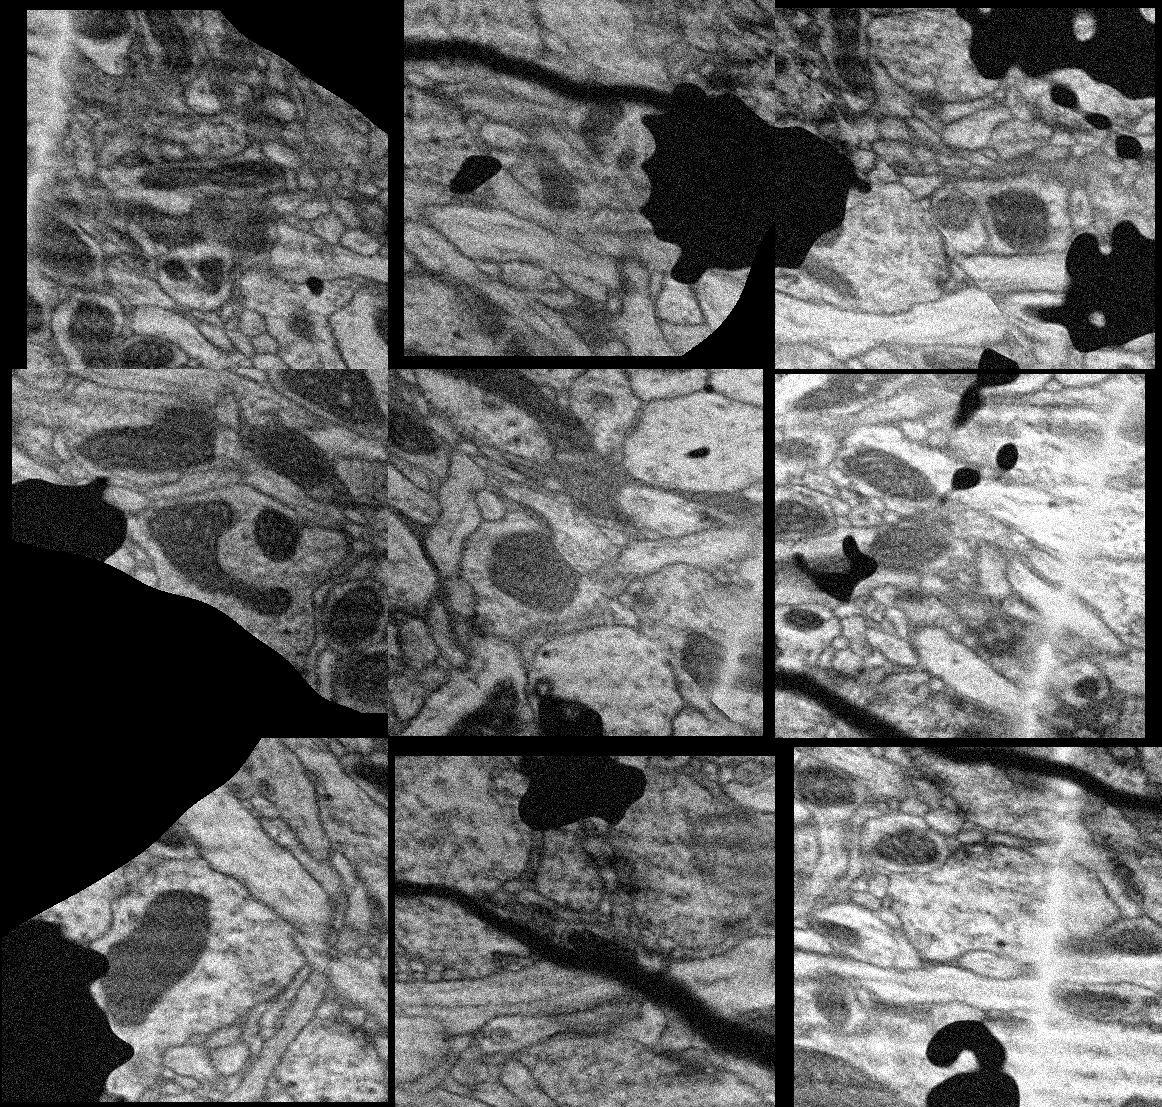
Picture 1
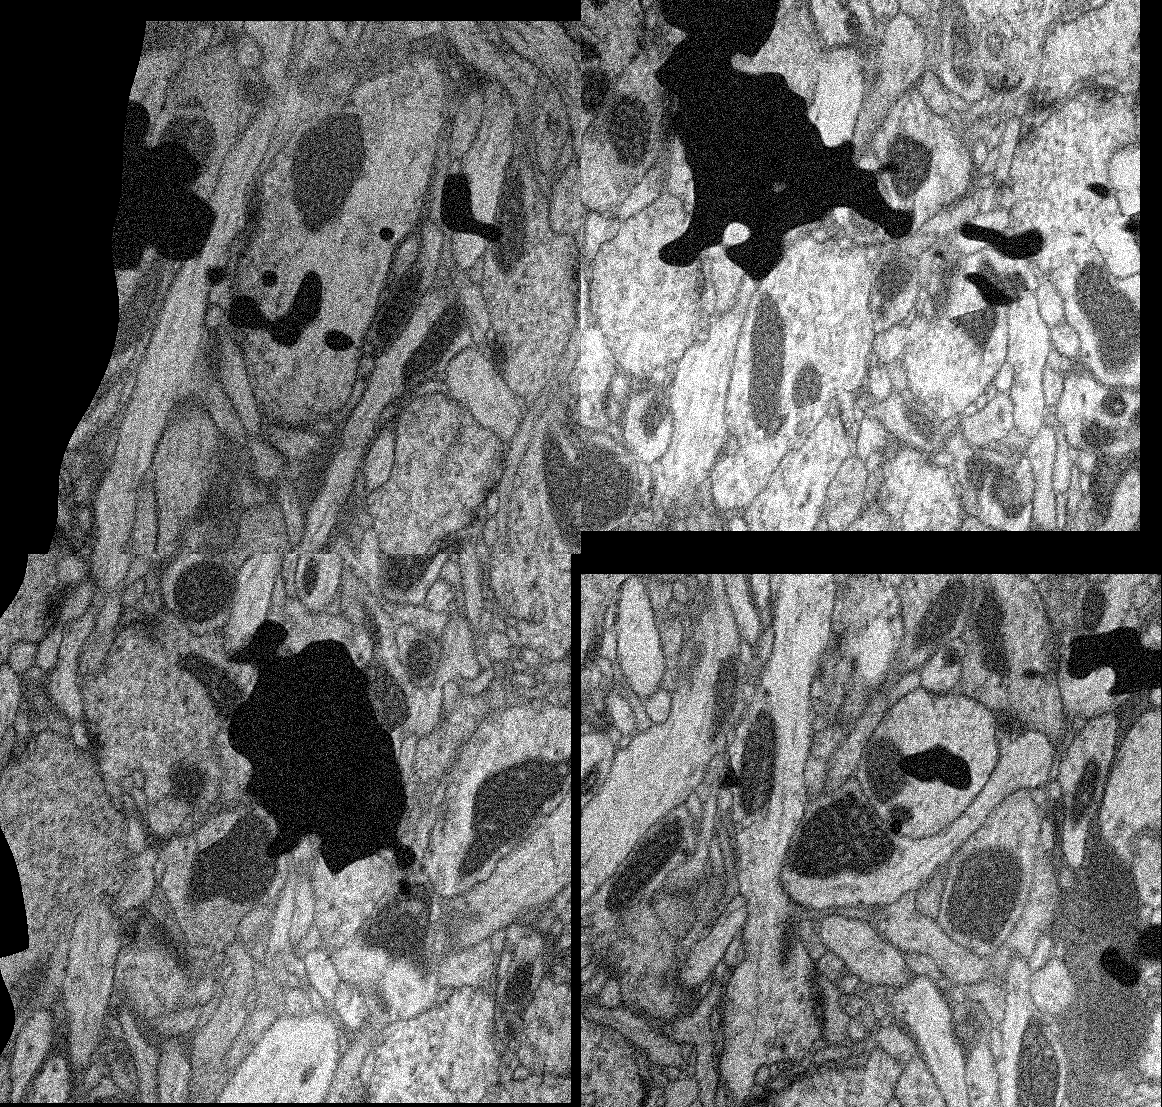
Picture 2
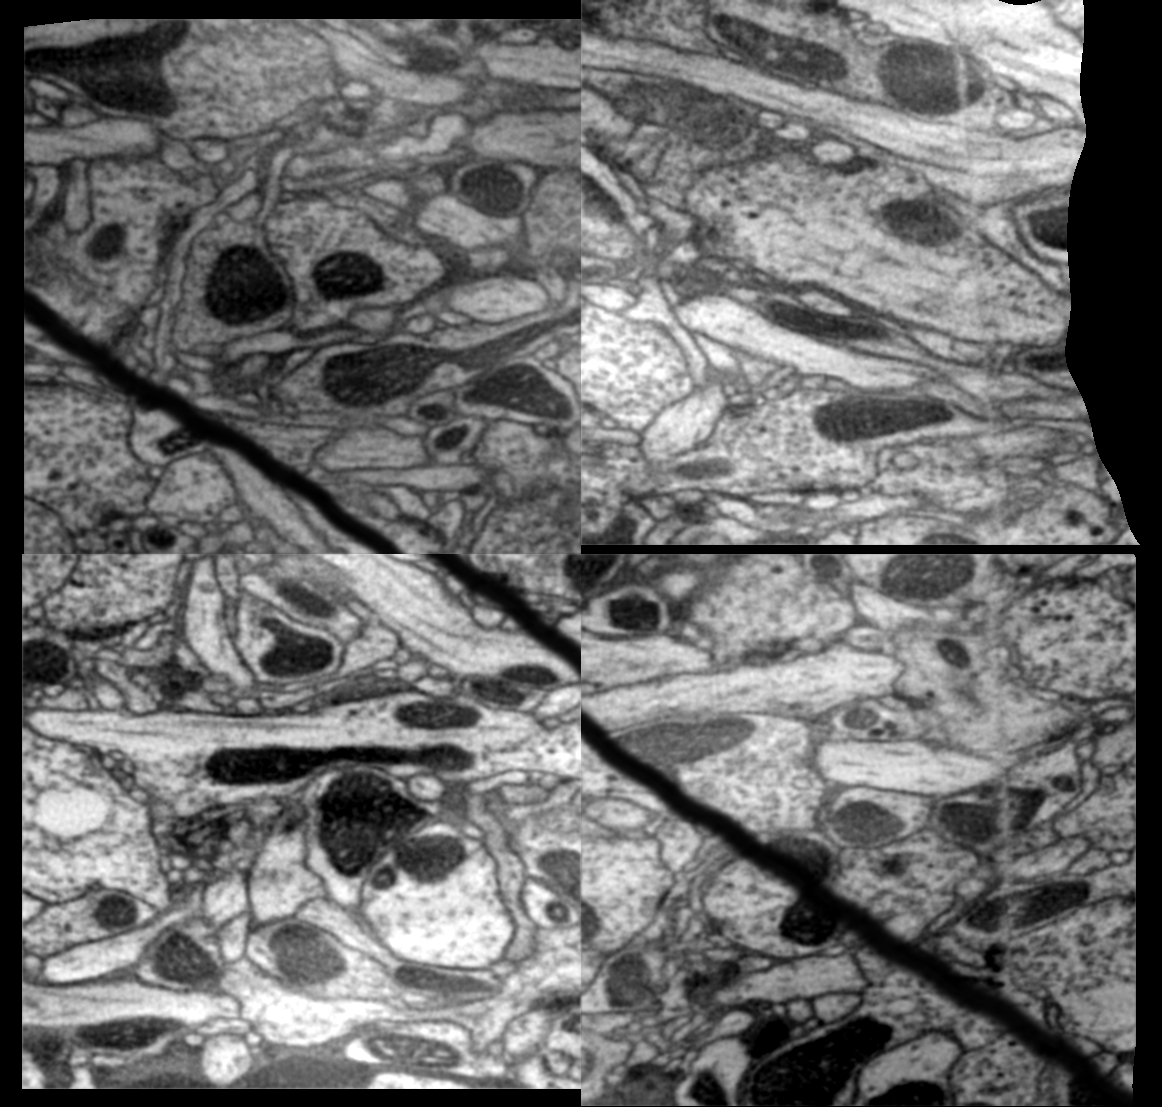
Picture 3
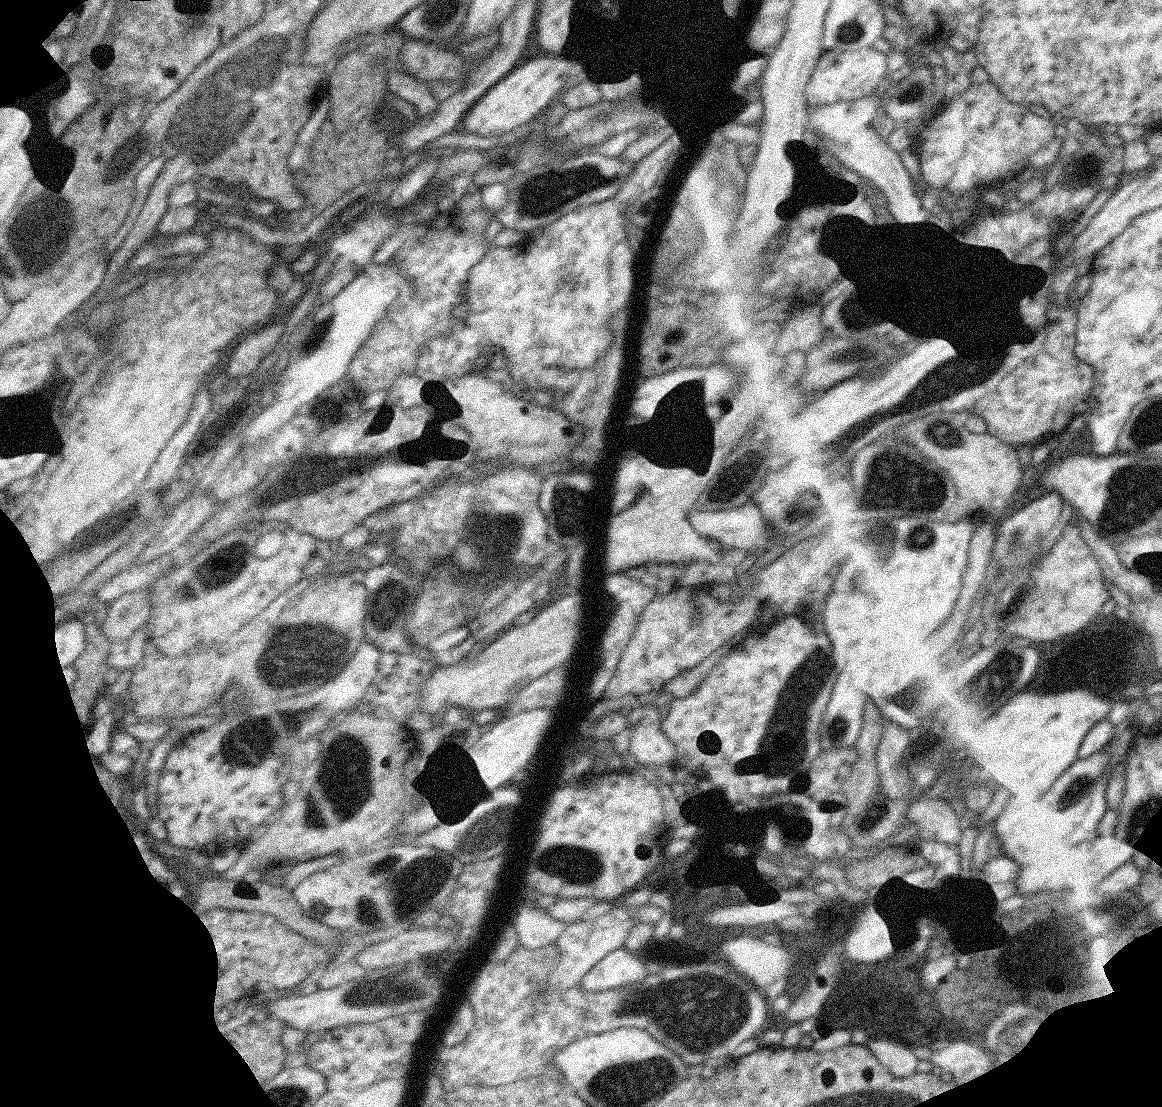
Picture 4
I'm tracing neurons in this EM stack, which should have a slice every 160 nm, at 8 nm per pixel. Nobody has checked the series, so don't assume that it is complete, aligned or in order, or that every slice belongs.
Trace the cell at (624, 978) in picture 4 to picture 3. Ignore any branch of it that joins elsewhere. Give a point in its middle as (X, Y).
(827, 1009)

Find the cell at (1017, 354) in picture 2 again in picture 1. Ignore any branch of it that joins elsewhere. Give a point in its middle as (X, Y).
(234, 367)

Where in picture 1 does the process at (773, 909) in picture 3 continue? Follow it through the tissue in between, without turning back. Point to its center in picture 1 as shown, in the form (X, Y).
(938, 56)

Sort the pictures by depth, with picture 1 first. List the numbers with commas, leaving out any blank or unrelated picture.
1, 2, 3, 4

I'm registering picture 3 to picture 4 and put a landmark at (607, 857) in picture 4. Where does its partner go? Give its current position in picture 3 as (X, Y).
(781, 917)

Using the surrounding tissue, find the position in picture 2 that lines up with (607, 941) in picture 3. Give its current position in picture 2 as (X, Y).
(963, 514)

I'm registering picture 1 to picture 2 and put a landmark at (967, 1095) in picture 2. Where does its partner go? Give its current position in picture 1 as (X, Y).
(357, 844)

